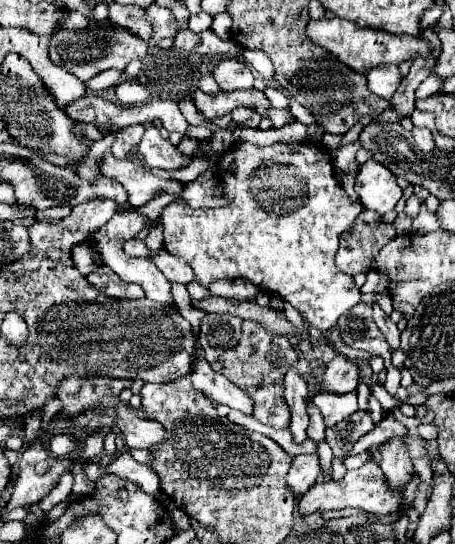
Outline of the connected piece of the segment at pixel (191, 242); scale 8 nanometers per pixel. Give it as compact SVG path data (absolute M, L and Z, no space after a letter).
M248 142L235 144L229 151L224 151L217 165L218 177L226 183L222 197L230 197L230 205L224 205L220 209L190 209L186 205L168 205L162 211L162 227L164 227L164 249L176 257L182 257L184 261L188 261L188 265L194 271L194 279L202 285L208 287L212 281L216 279L246 279L250 283L254 283L256 287L260 287L266 293L278 293L280 297L284 297L296 311L300 311L312 327L316 327L318 331L330 331L336 325L336 319L344 313L348 313L348 309L352 309L358 301L360 301L360 289L354 285L354 279L350 275L346 275L344 271L340 271L334 265L334 255L338 251L338 237L346 231L354 229L354 223L362 211L362 203L360 201L352 201L346 191L340 187L338 179L332 173L332 156L331 163L322 161L322 153L314 147L312 143L302 142L295 144L275 143L274 145L258 147Z

